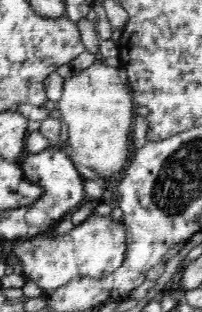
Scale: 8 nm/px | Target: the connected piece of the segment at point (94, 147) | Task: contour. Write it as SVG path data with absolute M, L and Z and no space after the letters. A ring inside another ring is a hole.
M98 56L89 68L64 79L61 99L58 101L60 118L67 124L69 133L66 153L74 164L97 172L101 182L124 170L131 156L129 134L136 105L132 102L129 85L121 80L117 72L117 67L105 65Z

